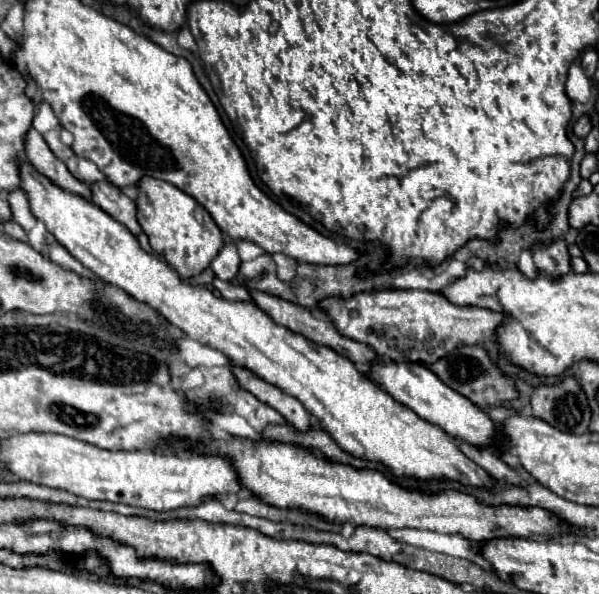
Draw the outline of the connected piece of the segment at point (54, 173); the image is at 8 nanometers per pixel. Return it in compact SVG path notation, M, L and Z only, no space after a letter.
M31 129L27 133L27 141L25 141L25 155L29 157L29 161L35 165L35 169L45 175L51 183L55 183L57 187L79 195L83 199L91 199L91 187L87 183L81 183L79 179L75 179L69 169L65 167L63 161L59 161L51 149L47 147L43 135L35 129Z

